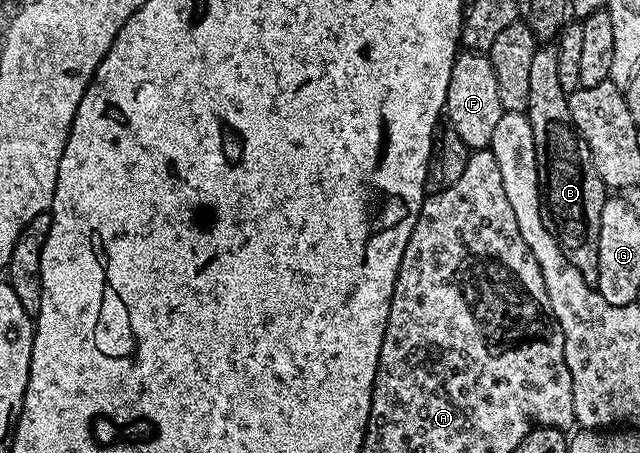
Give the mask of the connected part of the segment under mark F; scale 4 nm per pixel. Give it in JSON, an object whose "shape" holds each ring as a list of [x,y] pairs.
{"shape":[[[464,50],[459,53],[450,70],[450,86],[444,103],[447,123],[458,130],[458,138],[466,142],[469,150],[484,150],[494,138],[498,118],[504,116],[504,107],[498,98],[498,78],[494,78],[494,66],[482,52]]]}

